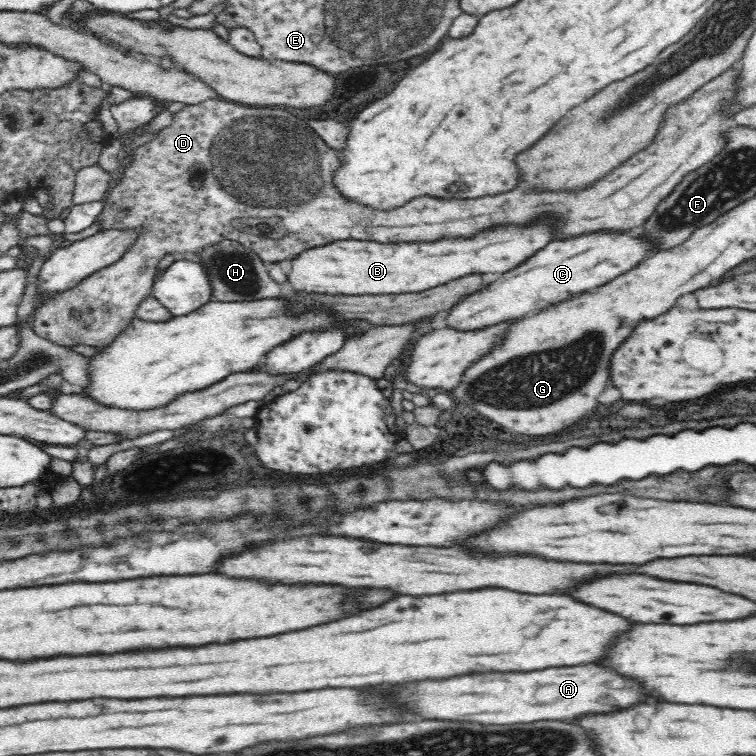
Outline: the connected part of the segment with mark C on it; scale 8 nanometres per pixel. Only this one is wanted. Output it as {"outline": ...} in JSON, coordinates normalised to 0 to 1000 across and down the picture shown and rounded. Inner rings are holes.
{"outline":[[[844,303],[776,307],[733,317],[696,347],[651,366],[646,376],[602,399],[591,410],[590,431],[603,439],[632,439],[656,429],[684,425],[828,362],[873,328],[872,317],[848,310]]]}

